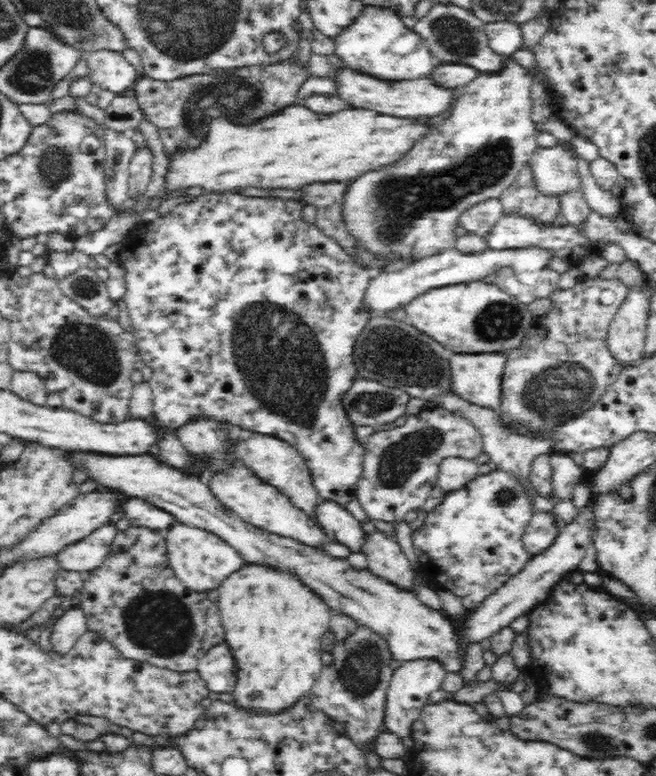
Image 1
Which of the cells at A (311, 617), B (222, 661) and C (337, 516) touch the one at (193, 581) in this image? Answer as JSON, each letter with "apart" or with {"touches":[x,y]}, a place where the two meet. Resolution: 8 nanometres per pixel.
{"A":{"touches":[229,573]},"B":"apart","C":"apart"}

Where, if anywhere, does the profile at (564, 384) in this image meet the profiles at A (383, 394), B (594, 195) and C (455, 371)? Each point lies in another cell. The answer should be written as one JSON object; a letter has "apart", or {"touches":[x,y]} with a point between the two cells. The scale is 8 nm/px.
{"A":"apart","B":"apart","C":{"touches":[500,379]}}

